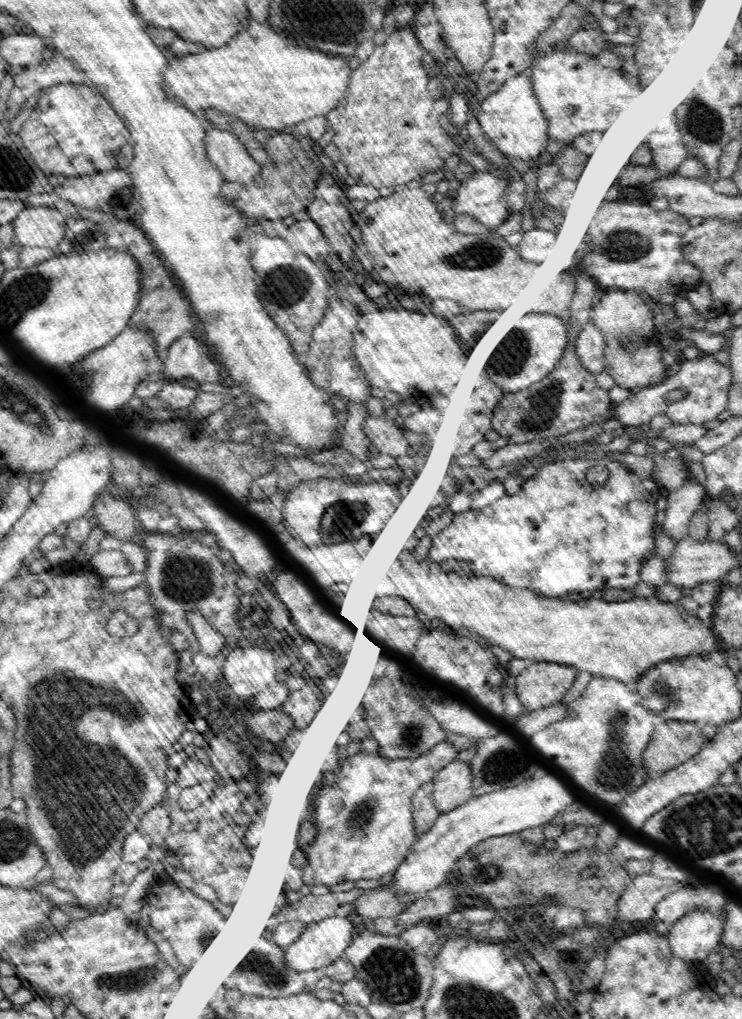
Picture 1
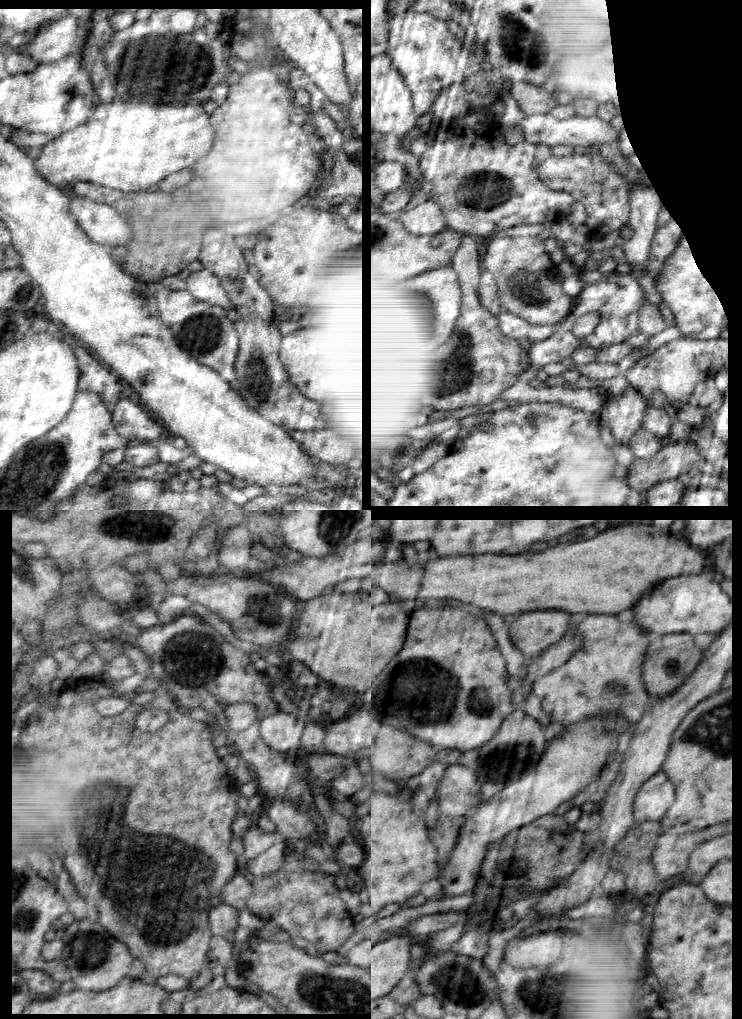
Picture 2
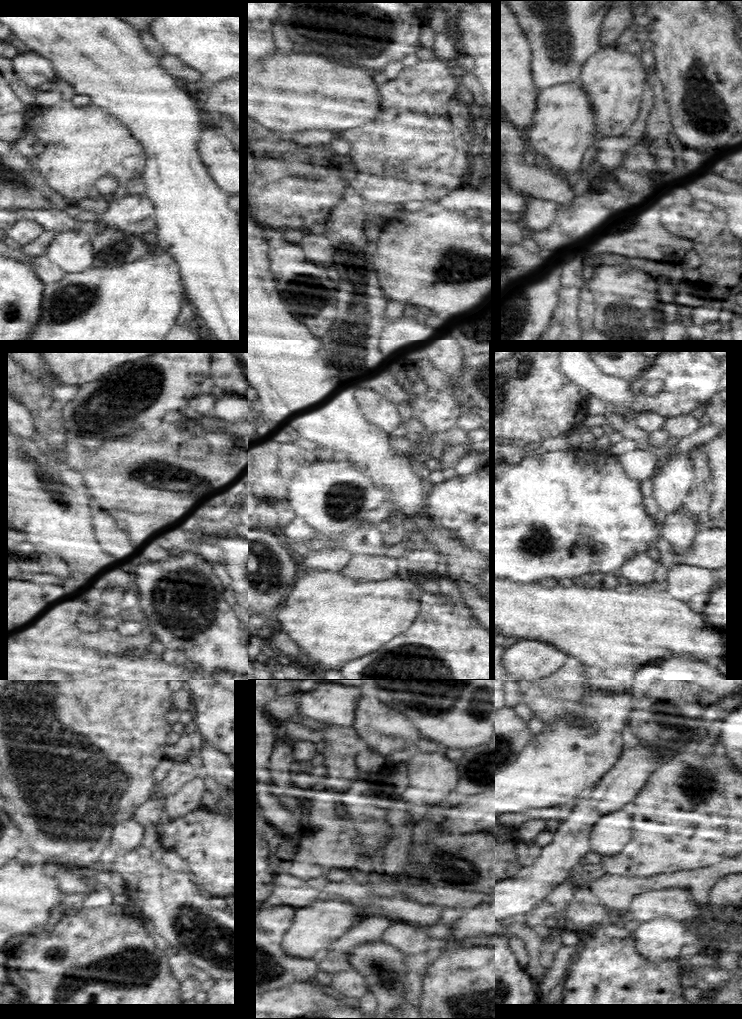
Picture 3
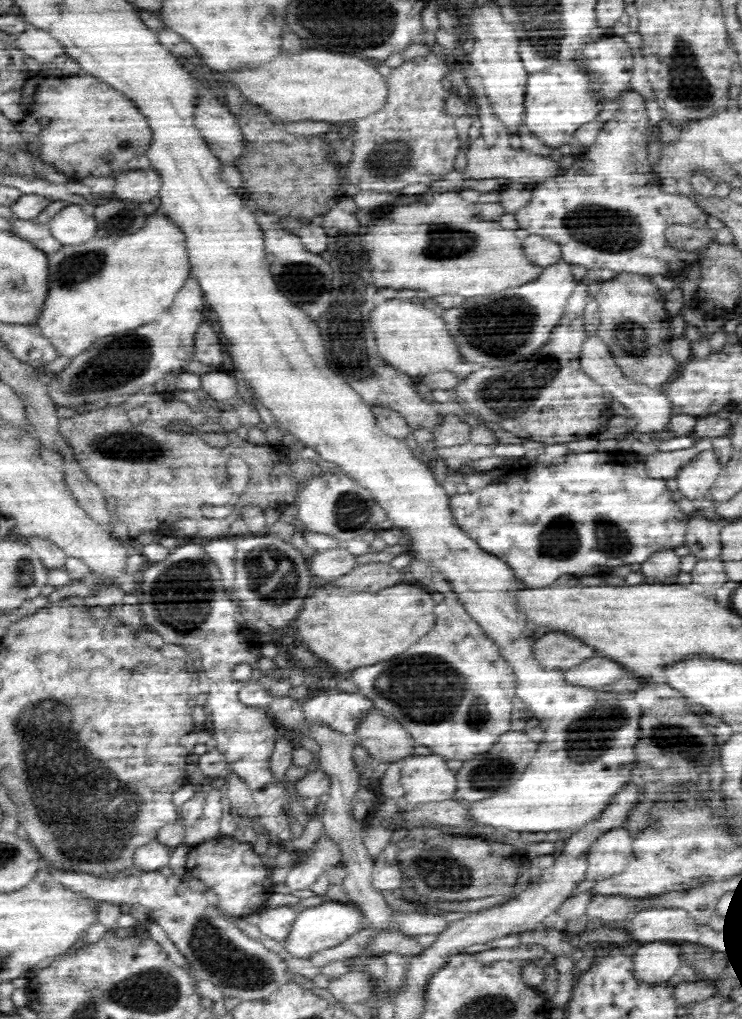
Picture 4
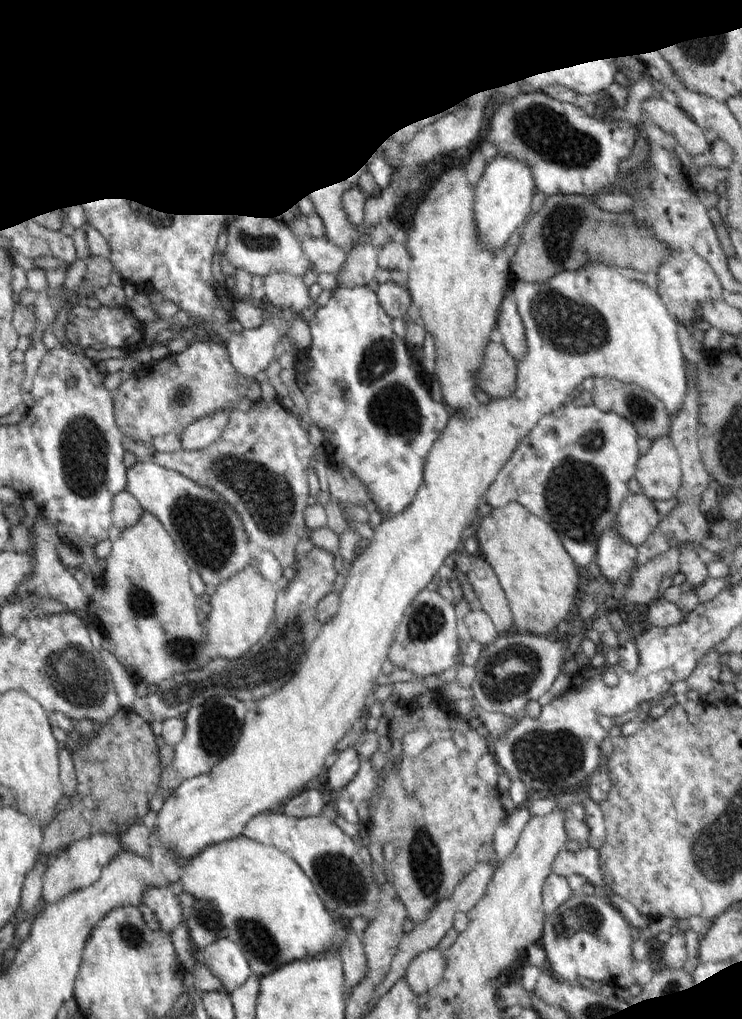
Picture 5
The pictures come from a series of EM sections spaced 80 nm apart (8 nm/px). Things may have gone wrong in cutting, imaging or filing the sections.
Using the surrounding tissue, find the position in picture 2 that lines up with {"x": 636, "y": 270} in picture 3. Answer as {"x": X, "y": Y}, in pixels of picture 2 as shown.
{"x": 524, "y": 234}

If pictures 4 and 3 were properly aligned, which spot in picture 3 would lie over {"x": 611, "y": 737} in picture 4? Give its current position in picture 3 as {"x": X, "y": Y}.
{"x": 608, "y": 717}

